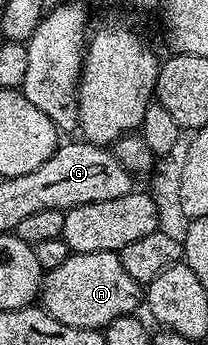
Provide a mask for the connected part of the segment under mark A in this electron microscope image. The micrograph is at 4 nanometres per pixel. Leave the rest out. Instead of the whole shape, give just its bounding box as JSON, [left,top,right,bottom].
[41,252,145,329]

